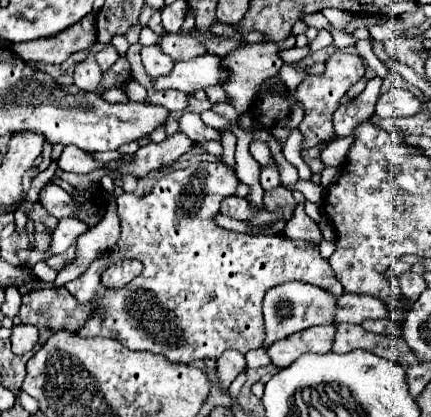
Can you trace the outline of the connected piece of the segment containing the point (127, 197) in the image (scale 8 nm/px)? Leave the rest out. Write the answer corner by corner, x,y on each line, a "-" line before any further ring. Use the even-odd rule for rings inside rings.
199,161
185,169
167,173
145,197
121,193
117,197
117,213
121,219
119,241
101,257
97,257
77,281
65,285
67,291
79,299
79,303
91,303
95,307
93,315
89,317
85,327
81,327
79,335
113,337
133,351
159,353
165,355
171,363
189,365
201,359
219,359
221,353
227,349
237,349
241,353
259,349
265,339
261,313
263,293
277,283
299,279
329,289
333,295
339,297
343,293
343,287
333,275
329,261
321,257
319,247
313,247
313,243
299,239
293,241
287,239
283,233
243,235
223,229
215,223
221,201
233,195
237,185
237,173
225,163
-
117,257
139,257
145,269
123,289
103,287
101,273
107,269
107,265
117,263

